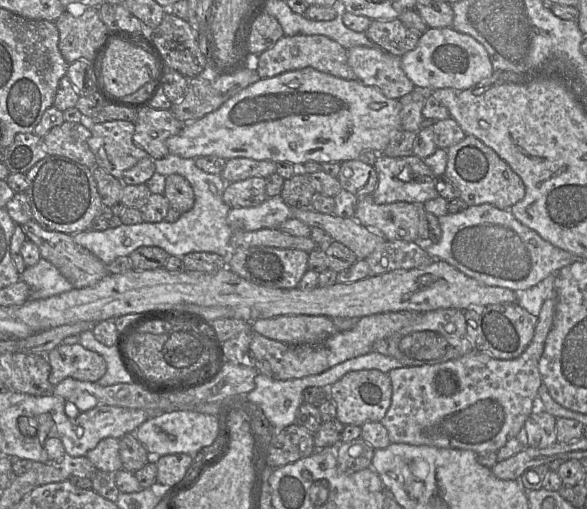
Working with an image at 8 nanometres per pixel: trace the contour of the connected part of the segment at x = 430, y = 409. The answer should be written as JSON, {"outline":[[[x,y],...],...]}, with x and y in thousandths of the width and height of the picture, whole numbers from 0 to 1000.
{"outline":[[[939,583],[934,585],[923,599],[906,670],[893,688],[893,692],[876,705],[847,705],[828,694],[806,690],[784,703],[770,705],[741,717],[687,719],[685,723],[663,729],[661,737],[668,756],[666,796],[649,831],[659,845],[664,868],[688,870],[705,876],[724,874],[743,880],[802,884],[816,894],[828,888],[847,888],[855,876],[862,872],[865,864],[874,859],[881,859],[898,821],[910,809],[910,806],[913,806],[911,782],[917,778],[920,756],[925,750],[918,729],[918,709],[927,690],[930,662],[940,644],[944,615],[945,585]]]}

